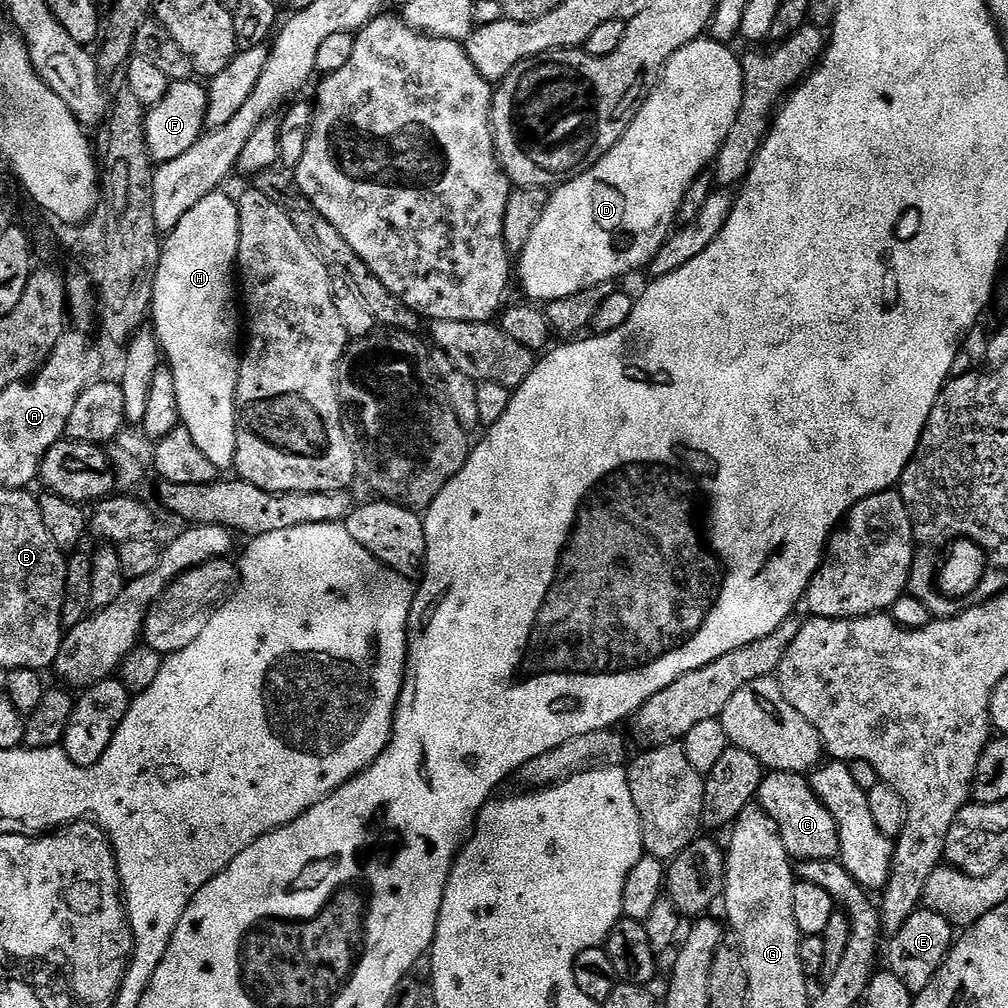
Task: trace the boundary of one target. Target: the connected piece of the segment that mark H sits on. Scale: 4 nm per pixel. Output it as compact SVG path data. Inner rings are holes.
M217 190L202 198L197 206L189 211L179 222L178 226L172 233L167 235L165 242L160 250L160 265L158 266L158 274L154 282L154 298L152 299L151 323L154 325L156 339L160 341L163 355L167 358L172 372L175 374L175 388L178 390L178 404L180 419L183 427L190 430L195 442L201 447L202 452L206 454L210 462L214 464L217 471L228 471L235 465L236 454L238 450L238 430L239 415L236 407L236 396L238 390L238 382L240 381L240 362L242 359L242 308L238 303L238 286L236 280L237 258L238 258L238 238L240 237L240 206L239 203Z

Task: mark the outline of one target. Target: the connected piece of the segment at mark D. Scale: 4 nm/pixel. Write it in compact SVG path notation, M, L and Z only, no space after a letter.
M711 38L695 40L693 44L688 44L682 50L678 50L670 58L668 65L664 67L664 73L656 83L655 90L646 98L642 110L638 110L634 122L628 127L626 134L622 134L618 143L594 167L586 170L580 176L575 176L573 180L565 180L549 195L546 210L542 218L538 218L538 226L534 226L534 234L530 234L530 242L526 242L526 246L518 254L518 280L520 276L520 284L524 287L525 294L529 296L525 296L529 301L547 302L558 298L570 298L570 294L578 294L578 290L586 290L590 286L599 284L612 284L619 276L624 276L627 272L636 272L640 267L641 271L652 263L654 254L658 254L658 250L668 241L674 231L679 208L682 206L687 188L715 161L722 142L726 142L726 134L730 134L730 126L734 126L734 118L738 118L738 110L742 106L742 94L744 93L744 72L740 68L741 57L735 56L732 50L729 45L719 44Z

